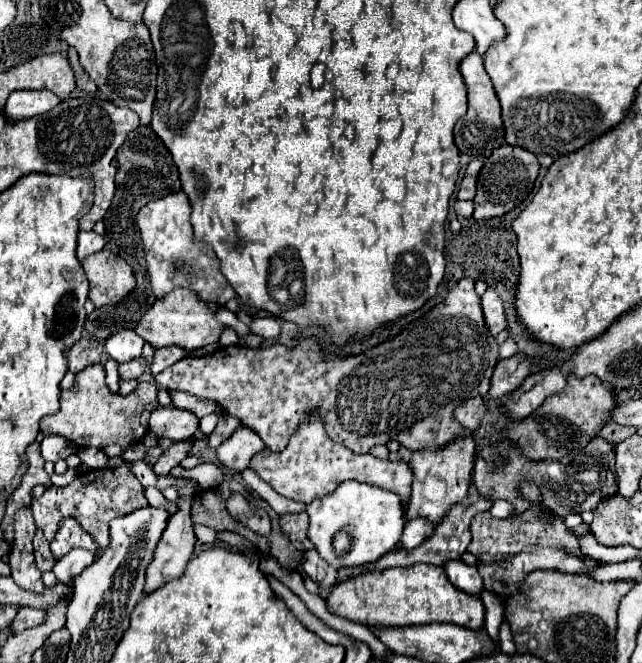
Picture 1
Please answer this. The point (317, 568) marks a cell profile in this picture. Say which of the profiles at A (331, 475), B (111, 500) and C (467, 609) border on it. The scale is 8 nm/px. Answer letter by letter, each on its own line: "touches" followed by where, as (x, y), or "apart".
A: apart
B: apart
C: touches (330, 590)

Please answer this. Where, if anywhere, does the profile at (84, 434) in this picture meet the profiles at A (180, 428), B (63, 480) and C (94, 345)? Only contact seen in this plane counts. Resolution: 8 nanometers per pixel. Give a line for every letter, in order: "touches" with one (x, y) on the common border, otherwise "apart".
A: touches (149, 417)
B: apart
C: touches (87, 367)

